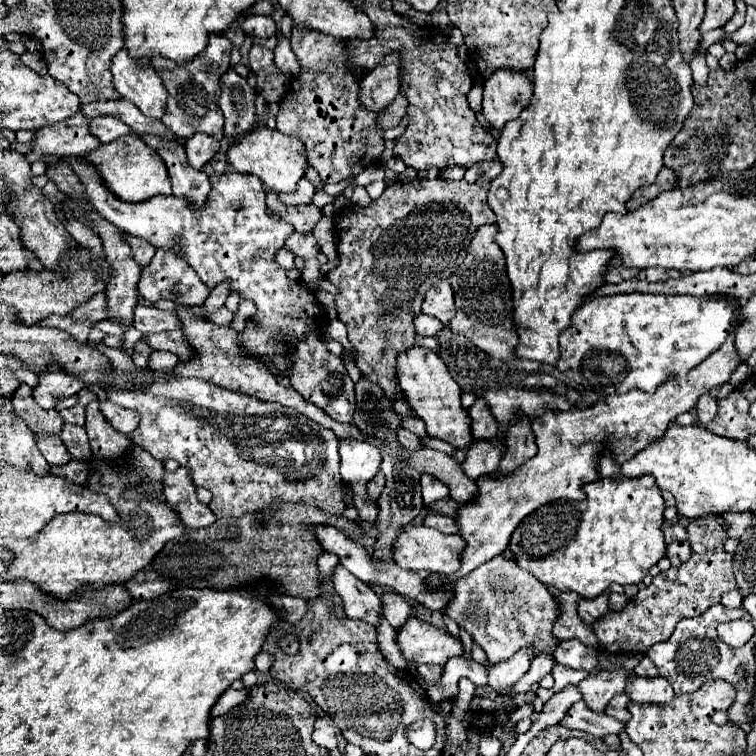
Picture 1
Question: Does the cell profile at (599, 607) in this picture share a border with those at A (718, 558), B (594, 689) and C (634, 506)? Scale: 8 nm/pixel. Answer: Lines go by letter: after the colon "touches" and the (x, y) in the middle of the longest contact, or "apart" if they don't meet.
A: touches (601, 616)
B: apart
C: touches (594, 597)

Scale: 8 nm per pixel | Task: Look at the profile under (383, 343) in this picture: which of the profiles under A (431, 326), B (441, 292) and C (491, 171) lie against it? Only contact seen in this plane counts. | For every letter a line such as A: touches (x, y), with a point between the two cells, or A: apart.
A: touches (414, 323)
B: touches (428, 289)
C: touches (477, 180)

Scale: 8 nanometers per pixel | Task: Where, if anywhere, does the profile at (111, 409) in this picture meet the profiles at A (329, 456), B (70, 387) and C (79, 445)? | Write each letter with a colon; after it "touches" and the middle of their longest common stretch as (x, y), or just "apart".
A: touches (128, 408)
B: apart
C: apart

